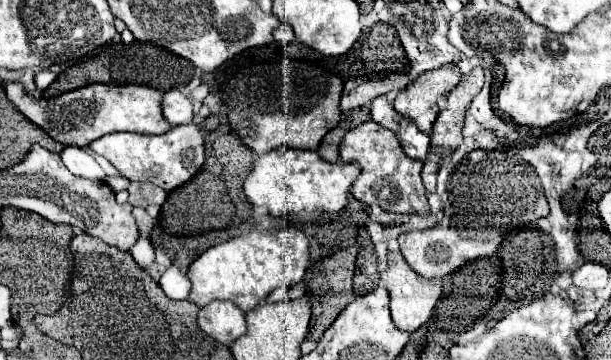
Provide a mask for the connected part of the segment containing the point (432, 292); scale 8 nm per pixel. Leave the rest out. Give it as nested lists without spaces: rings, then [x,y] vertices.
[[[400,252],[388,254],[388,270],[382,282],[390,292],[390,312],[396,328],[412,332],[412,316],[424,316],[428,300],[440,300],[442,282],[420,278]]]

